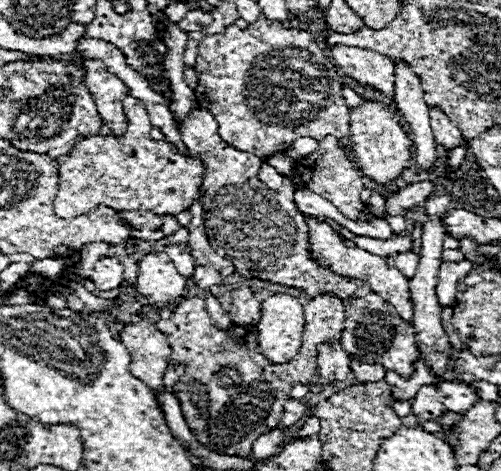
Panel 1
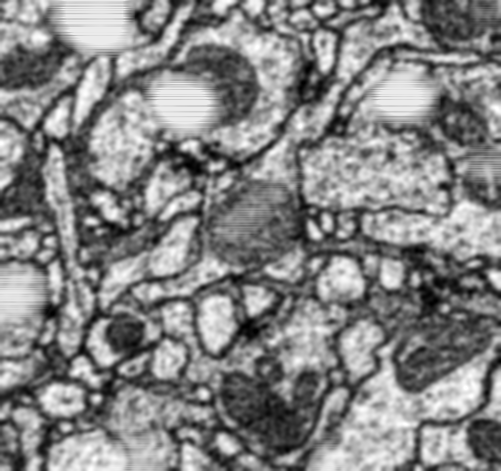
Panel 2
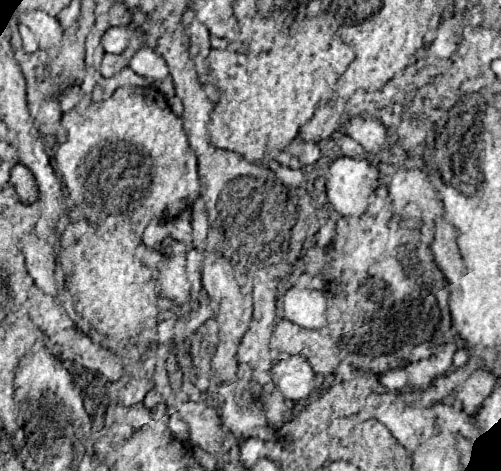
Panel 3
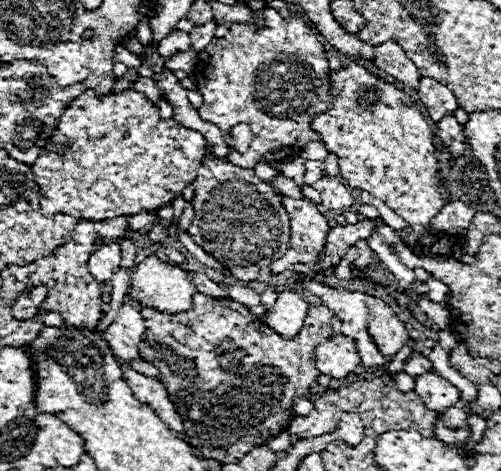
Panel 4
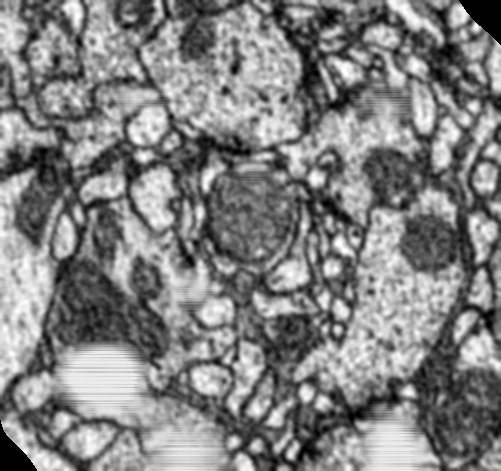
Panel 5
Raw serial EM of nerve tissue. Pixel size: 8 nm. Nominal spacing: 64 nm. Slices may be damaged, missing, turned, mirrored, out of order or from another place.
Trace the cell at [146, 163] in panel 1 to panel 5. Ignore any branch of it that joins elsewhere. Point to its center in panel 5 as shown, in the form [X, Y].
[233, 75]

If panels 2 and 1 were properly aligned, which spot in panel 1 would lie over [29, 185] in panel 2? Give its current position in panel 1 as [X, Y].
[471, 185]

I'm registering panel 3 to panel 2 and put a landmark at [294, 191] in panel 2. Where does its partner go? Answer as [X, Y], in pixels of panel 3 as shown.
[248, 170]

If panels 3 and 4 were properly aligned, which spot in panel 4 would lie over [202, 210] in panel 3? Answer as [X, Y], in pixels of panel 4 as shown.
[265, 176]

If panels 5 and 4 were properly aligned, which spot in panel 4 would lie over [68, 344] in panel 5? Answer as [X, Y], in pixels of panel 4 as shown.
[225, 446]

